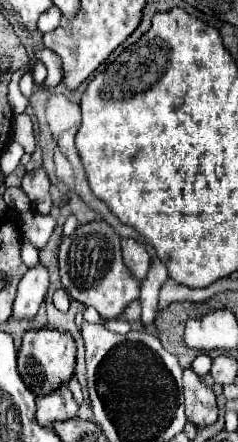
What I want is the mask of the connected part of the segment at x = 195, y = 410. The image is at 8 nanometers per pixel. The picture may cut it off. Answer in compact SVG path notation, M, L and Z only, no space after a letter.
M191 368L183 372L183 396L187 420L195 426L209 426L217 420L217 398Z

